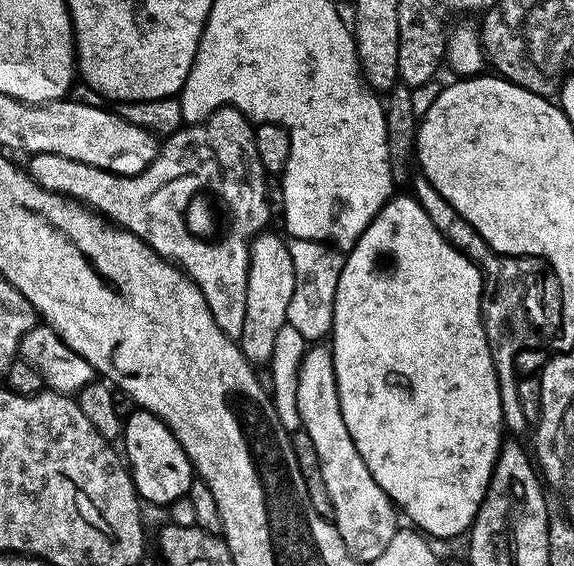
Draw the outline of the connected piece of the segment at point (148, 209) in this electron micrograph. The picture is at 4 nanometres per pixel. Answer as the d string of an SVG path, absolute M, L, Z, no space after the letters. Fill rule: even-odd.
M220 108L219 111L213 113L210 120L204 124L195 124L186 126L180 132L176 132L174 136L168 137L160 145L155 162L143 174L138 176L116 176L107 170L99 170L95 166L83 166L83 162L71 162L71 158L59 158L59 154L43 154L42 156L34 156L28 161L27 171L33 177L33 181L39 186L43 186L47 191L54 192L57 196L65 196L69 200L76 200L78 204L85 205L86 208L102 215L106 220L114 223L119 228L124 228L125 231L135 234L147 246L151 246L151 250L155 250L164 260L168 260L177 265L182 272L191 277L197 284L199 290L206 299L207 306L211 310L211 314L215 318L215 322L221 327L226 335L232 338L239 338L243 334L243 322L247 322L247 278L249 277L249 246L251 241L260 236L262 232L270 227L269 224L269 183L270 177L265 171L263 162L257 153L255 146L255 128L254 125L249 125L250 117L244 112L240 112L237 108ZM205 191L214 192L219 199L225 203L225 208L229 211L229 233L222 238L218 244L208 244L210 241L205 238L198 238L189 233L189 227L185 221L185 212L189 209L189 203L194 198L205 194Z

